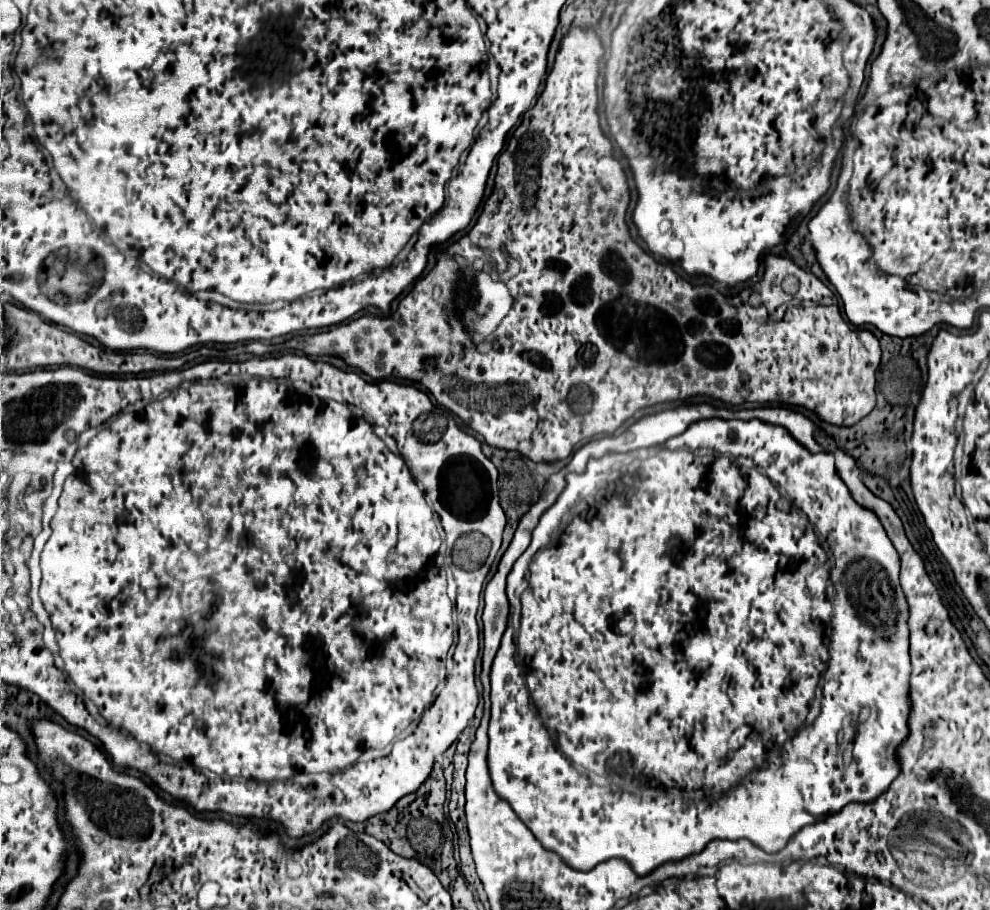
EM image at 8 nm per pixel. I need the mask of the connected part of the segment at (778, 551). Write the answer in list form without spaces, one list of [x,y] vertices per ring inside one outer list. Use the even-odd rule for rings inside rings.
[[[713,417],[713,419],[699,419],[697,423],[691,423],[689,429],[681,435],[677,435],[675,439],[671,441],[681,441],[681,447],[679,449],[669,449],[671,445],[665,443],[665,445],[659,445],[651,451],[655,451],[653,455],[641,459],[641,457],[631,457],[629,453],[607,453],[599,459],[591,457],[589,463],[587,463],[587,469],[585,473],[577,475],[577,473],[567,473],[565,481],[565,489],[563,493],[557,497],[557,501],[541,515],[539,519],[539,525],[535,527],[533,531],[533,541],[531,545],[527,547],[527,551],[517,559],[517,563],[513,565],[511,572],[507,577],[506,594],[510,603],[510,613],[507,620],[507,629],[503,634],[502,640],[509,645],[503,649],[503,659],[501,655],[497,655],[497,659],[493,659],[493,665],[491,665],[491,673],[489,673],[489,679],[491,679],[491,721],[489,721],[489,755],[487,755],[487,763],[489,763],[489,769],[491,769],[491,781],[493,781],[493,787],[497,791],[499,797],[503,797],[505,801],[509,801],[511,809],[517,813],[517,817],[529,827],[529,831],[537,837],[537,841],[557,853],[569,867],[573,869],[581,869],[581,871],[587,871],[587,869],[593,869],[597,863],[603,863],[607,859],[613,859],[613,857],[621,857],[625,859],[631,869],[637,873],[637,875],[647,875],[651,871],[655,871],[657,867],[661,867],[663,863],[669,863],[669,861],[681,861],[681,859],[687,859],[689,855],[695,855],[695,853],[701,853],[705,849],[705,845],[713,839],[731,839],[731,841],[737,841],[737,839],[747,839],[751,843],[755,843],[757,847],[761,847],[763,851],[767,853],[777,853],[781,851],[789,839],[799,831],[803,829],[805,825],[811,825],[811,823],[817,823],[821,819],[825,819],[827,815],[831,813],[837,813],[843,805],[849,805],[849,803],[869,803],[869,801],[875,801],[879,795],[883,795],[887,791],[887,787],[891,785],[891,781],[899,775],[899,761],[897,761],[897,747],[903,745],[903,741],[907,739],[909,735],[909,713],[911,713],[911,695],[909,695],[909,675],[911,675],[911,657],[909,657],[909,625],[907,625],[907,619],[909,619],[909,603],[905,599],[905,593],[901,589],[901,581],[899,581],[899,571],[901,571],[901,559],[899,559],[899,553],[897,549],[893,547],[893,543],[887,539],[887,533],[879,521],[879,517],[859,505],[851,491],[847,489],[847,485],[843,483],[843,479],[839,477],[835,465],[833,465],[833,455],[831,453],[811,453],[809,449],[805,449],[797,439],[791,437],[791,433],[785,429],[785,427],[777,427],[777,425],[771,425],[771,423],[763,423],[761,419],[749,419],[749,421],[743,421],[743,419],[721,419],[721,417]],[[687,441],[699,441],[699,447],[693,449],[693,447],[687,447]],[[703,451],[721,451],[725,455],[705,455]],[[743,455],[749,455],[757,467],[749,467],[749,457],[743,457]],[[509,627],[515,630],[515,655],[513,655],[513,645],[509,640]],[[521,663],[525,667],[533,667],[533,681],[531,679],[525,679],[525,673],[521,669]],[[823,677],[823,703],[821,703],[821,713],[819,717],[815,719],[815,723],[807,729],[807,735],[805,737],[797,737],[797,731],[799,727],[805,723],[805,717],[807,717],[807,711],[809,711],[809,701],[815,697],[815,689],[819,685]],[[867,707],[869,709],[869,715],[867,719],[859,725],[859,729],[855,731],[853,727],[845,727],[843,725],[843,719],[845,715],[853,715],[853,717],[859,717],[861,715],[861,709]],[[849,731],[855,731],[855,737],[853,737],[853,757],[851,757],[851,763],[845,767],[843,765],[843,755],[841,755],[841,749],[837,749],[837,759],[835,759],[835,743],[837,743],[837,735],[839,733],[845,733],[847,741],[849,741]],[[825,739],[833,739],[833,759],[835,759],[835,765],[825,765],[825,751],[821,751],[821,743],[825,743]],[[705,769],[715,769],[715,777],[713,777],[713,783],[711,785],[705,785]]]

